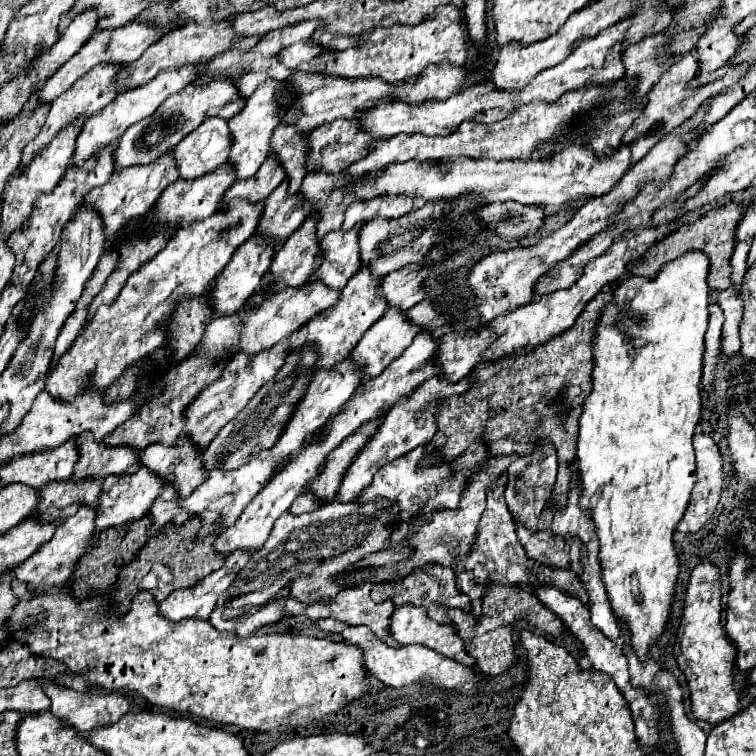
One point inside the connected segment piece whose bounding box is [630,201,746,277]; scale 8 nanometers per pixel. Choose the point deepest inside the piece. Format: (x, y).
(714, 233)

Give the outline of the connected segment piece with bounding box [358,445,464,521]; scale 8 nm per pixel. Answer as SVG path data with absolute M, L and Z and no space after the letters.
M424 445L388 463L388 467L382 467L380 475L376 475L376 479L372 481L372 487L368 487L368 491L364 491L364 495L360 495L358 501L370 501L374 497L386 497L390 501L396 501L400 505L398 519L402 521L420 513L432 513L436 511L436 507L456 507L460 497L460 483L464 483L464 475L458 475L458 479L452 479L450 477L452 465L440 467L438 463L436 467L418 469L416 463L420 461L420 455L424 455Z

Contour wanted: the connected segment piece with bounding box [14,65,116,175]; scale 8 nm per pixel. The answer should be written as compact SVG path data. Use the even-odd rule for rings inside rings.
M104 65L104 67L98 67L96 71L92 71L92 75L84 75L84 79L78 79L64 95L60 95L60 99L56 99L56 103L50 103L50 111L48 111L48 117L46 117L46 123L44 127L40 129L40 133L26 145L24 153L22 153L22 161L20 161L20 167L14 171L14 175L20 175L24 173L24 169L32 163L32 159L62 131L66 129L68 125L74 125L78 121L84 121L92 115L96 115L96 111L100 111L102 107L106 107L116 95L112 95L112 91L108 91L108 83L116 77L116 67L112 65Z

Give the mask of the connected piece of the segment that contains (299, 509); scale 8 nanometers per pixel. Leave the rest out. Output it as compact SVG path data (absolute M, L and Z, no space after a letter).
M304 491L304 493L300 493L294 499L294 503L290 507L290 513L296 513L296 515L300 515L300 513L312 513L314 509L318 509L322 505L326 505L326 499L320 499L318 495L312 495L312 491Z

